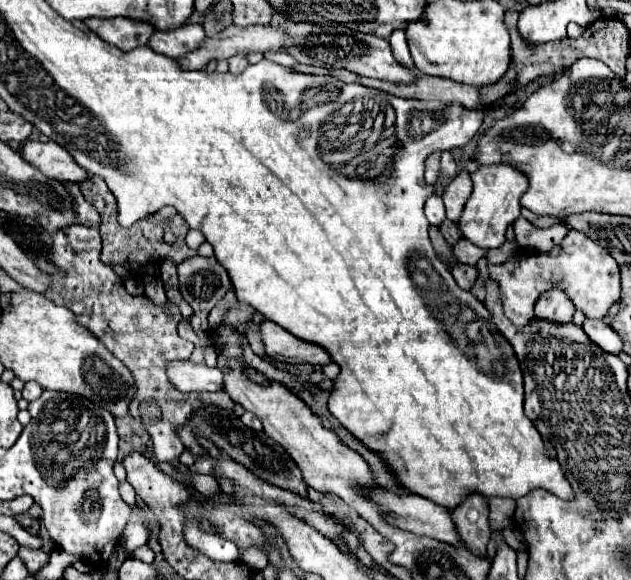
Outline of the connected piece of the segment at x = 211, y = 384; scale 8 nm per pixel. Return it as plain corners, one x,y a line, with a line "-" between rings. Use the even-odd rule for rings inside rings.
173,361
167,365
167,375
173,381
173,385
183,391
223,391
223,371
211,369
203,363
191,363
191,361

